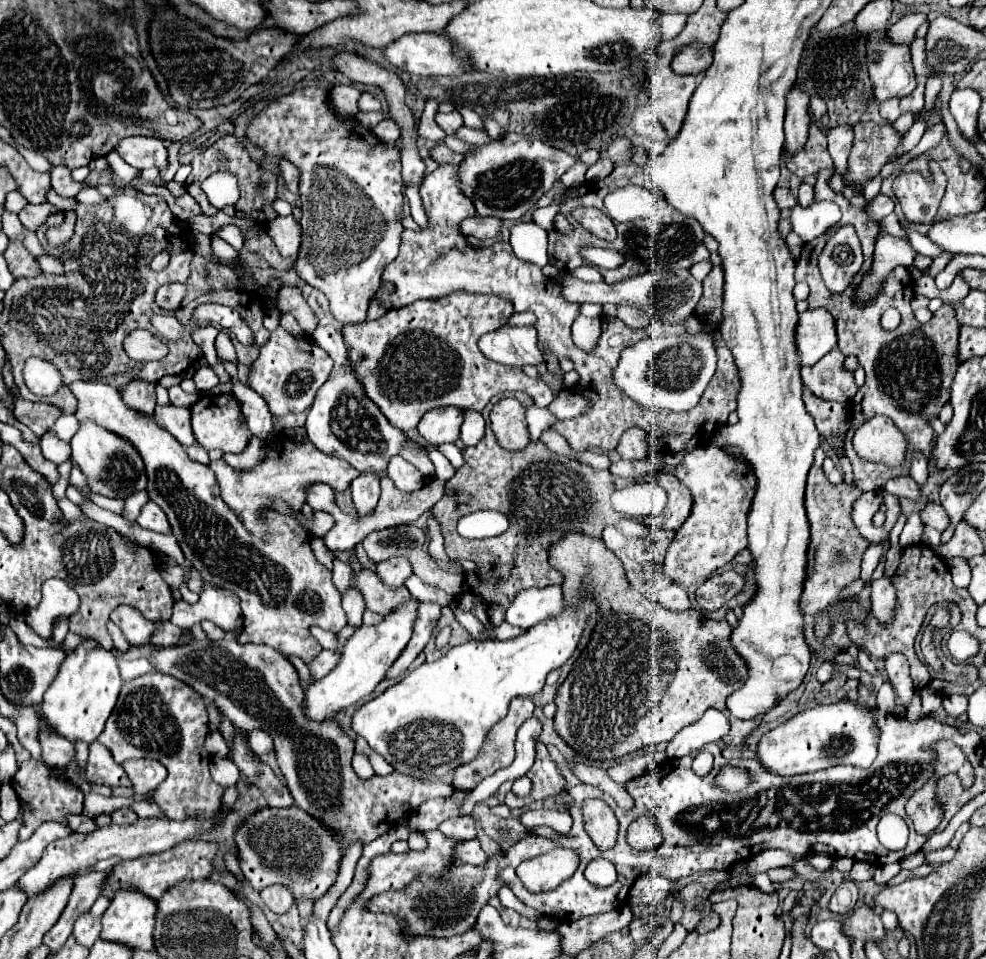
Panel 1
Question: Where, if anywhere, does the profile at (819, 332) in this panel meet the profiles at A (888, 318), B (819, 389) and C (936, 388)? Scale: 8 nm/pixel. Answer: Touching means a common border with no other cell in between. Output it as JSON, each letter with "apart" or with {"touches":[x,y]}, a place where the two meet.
{"A":"apart","B":{"touches":[819,358]},"C":{"touches":[834,324]}}

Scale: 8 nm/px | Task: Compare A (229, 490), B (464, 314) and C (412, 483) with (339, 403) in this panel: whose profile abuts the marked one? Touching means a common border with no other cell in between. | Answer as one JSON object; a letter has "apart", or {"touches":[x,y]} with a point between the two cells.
{"A":{"touches":[333,455]},"B":{"touches":[362,387]},"C":{"touches":[389,461]}}

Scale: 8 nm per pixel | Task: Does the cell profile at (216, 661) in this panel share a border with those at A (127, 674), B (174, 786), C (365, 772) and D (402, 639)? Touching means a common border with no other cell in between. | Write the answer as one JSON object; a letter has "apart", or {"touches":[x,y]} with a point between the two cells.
{"A":{"touches":[139,658]},"B":{"touches":[183,683]},"C":{"touches":[355,770]},"D":{"touches":[306,709]}}

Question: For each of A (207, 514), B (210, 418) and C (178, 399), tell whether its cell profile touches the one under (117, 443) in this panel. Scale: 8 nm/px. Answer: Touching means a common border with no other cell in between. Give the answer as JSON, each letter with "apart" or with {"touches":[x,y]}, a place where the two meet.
{"A":{"touches":[125,439]},"B":"apart","C":"apart"}

